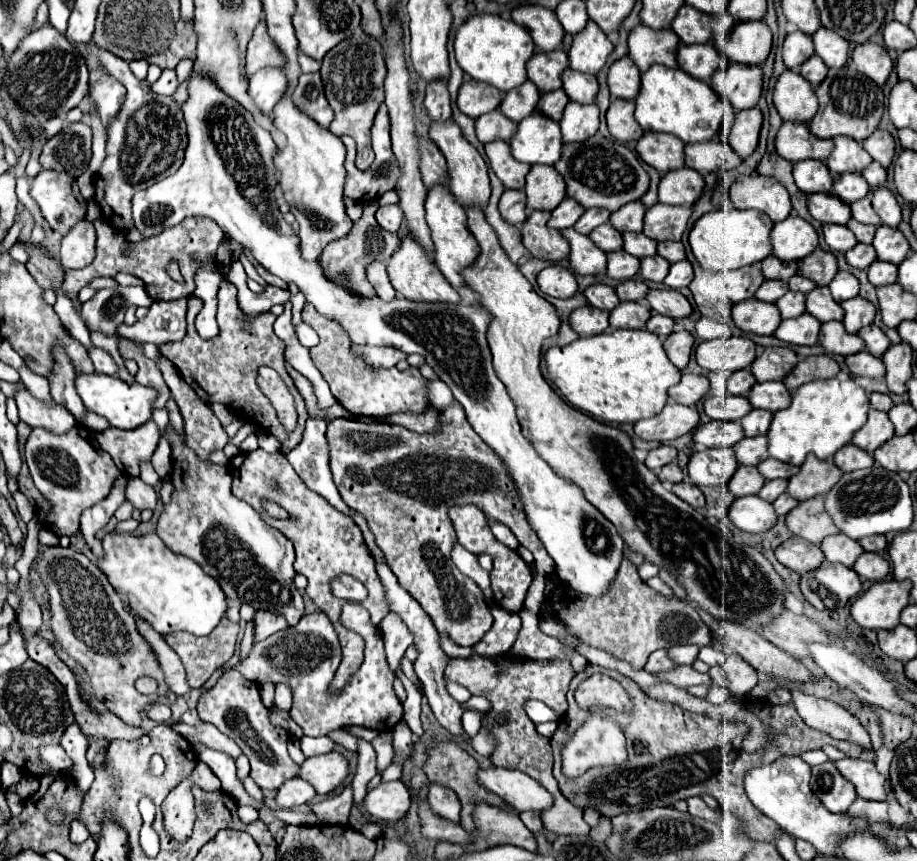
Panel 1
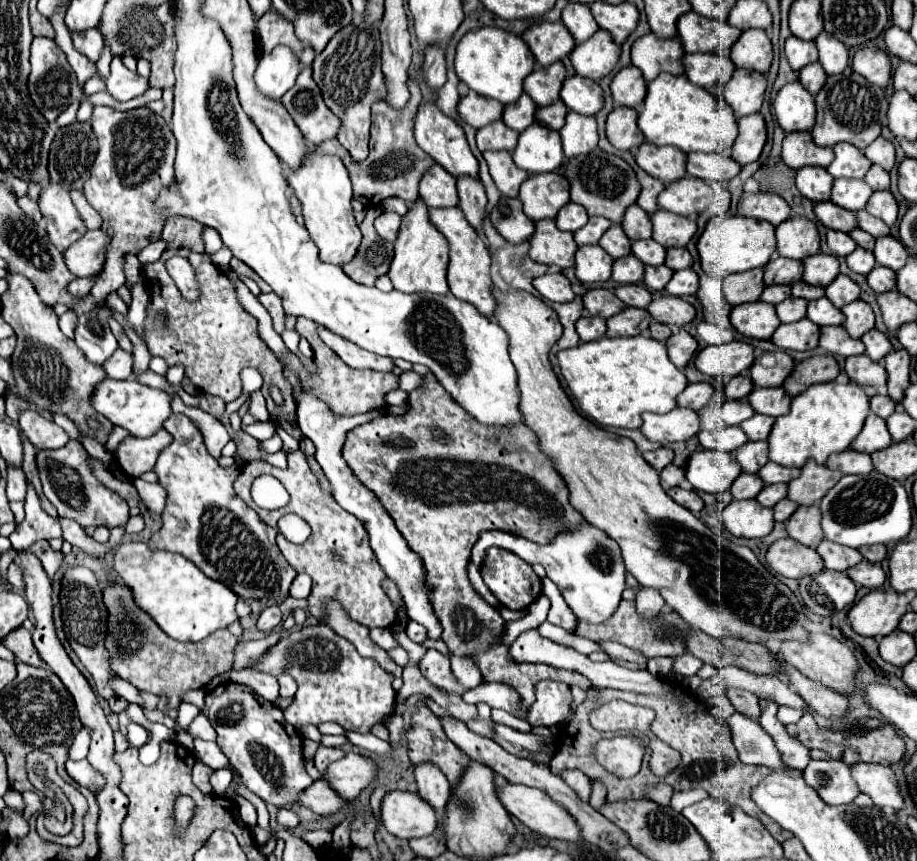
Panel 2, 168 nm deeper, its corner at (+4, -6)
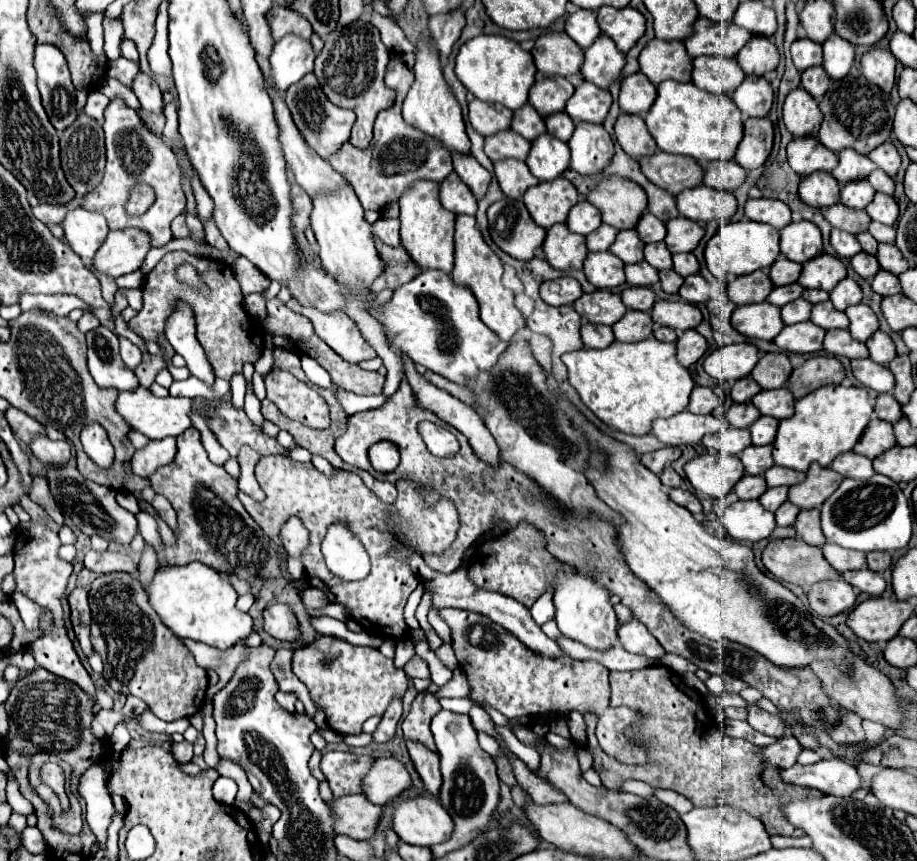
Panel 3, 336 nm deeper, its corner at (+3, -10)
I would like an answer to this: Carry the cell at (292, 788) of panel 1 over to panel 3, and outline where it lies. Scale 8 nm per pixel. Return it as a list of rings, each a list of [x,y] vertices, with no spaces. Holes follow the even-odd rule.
[[[348,794],[332,798],[328,808],[332,810],[334,832],[338,836],[350,836],[354,840],[372,838],[380,818],[380,806],[368,802],[362,794]]]

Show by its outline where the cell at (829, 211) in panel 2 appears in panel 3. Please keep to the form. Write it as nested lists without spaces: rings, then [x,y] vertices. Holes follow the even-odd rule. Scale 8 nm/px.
[[[840,202],[832,204],[828,208],[822,208],[822,214],[834,228],[852,232],[852,234],[866,232],[868,224],[870,224],[870,216],[864,210],[850,210]]]

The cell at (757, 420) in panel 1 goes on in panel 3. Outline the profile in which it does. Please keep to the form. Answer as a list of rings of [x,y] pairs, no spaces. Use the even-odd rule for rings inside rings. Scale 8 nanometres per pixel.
[[[760,416],[756,420],[756,424],[750,426],[750,434],[752,434],[752,444],[756,446],[764,446],[764,444],[772,444],[774,436],[778,430],[778,420],[772,416]]]

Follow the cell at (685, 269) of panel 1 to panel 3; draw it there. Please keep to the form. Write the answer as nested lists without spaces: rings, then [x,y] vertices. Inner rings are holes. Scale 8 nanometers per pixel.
[[[692,274],[692,276],[684,278],[684,284],[678,294],[690,304],[706,302],[708,300],[708,282],[700,274]]]

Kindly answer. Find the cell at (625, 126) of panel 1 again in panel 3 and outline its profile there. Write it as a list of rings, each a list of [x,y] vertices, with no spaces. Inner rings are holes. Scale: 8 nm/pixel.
[[[620,114],[614,124],[614,132],[622,150],[632,158],[640,158],[640,156],[648,156],[656,152],[656,142],[646,130],[642,116]]]

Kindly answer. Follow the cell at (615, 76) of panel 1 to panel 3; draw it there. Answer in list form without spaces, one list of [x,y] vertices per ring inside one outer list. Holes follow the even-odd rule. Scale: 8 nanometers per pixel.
[[[630,74],[620,82],[620,108],[628,114],[646,112],[656,98],[656,86],[642,74]]]

